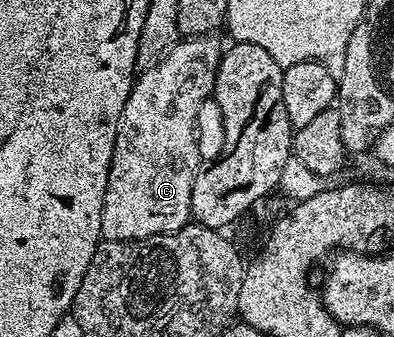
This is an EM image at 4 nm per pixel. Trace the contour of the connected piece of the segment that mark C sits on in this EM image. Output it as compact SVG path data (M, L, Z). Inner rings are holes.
M203 34L197 38L185 37L183 40L177 40L175 44L168 49L167 54L156 62L148 70L143 71L133 81L132 91L126 100L126 108L122 108L120 113L120 123L118 124L118 132L114 140L114 156L110 164L110 176L106 184L106 196L102 204L102 228L100 229L100 237L106 242L133 242L139 238L149 238L150 236L158 236L159 234L169 234L170 232L178 232L184 226L189 225L192 218L192 185L196 179L196 171L201 169L200 162L200 146L196 143L196 121L200 118L200 109L204 106L204 101L213 97L216 88L216 73L218 72L218 64L220 63L220 55L222 53L222 45L220 46L219 37L216 34Z

